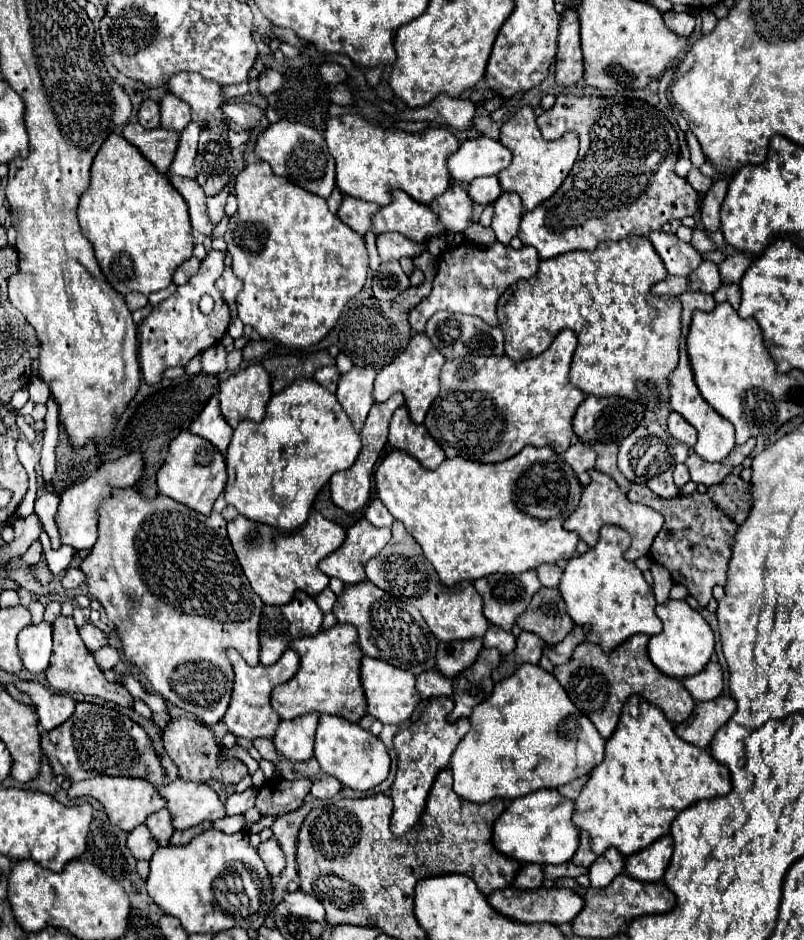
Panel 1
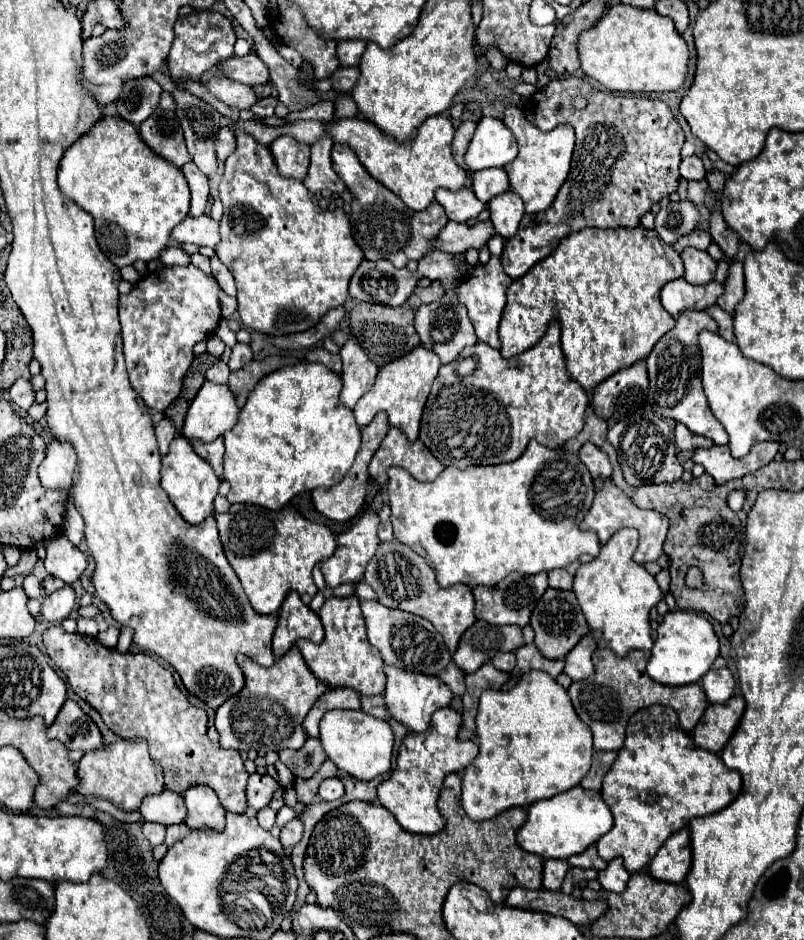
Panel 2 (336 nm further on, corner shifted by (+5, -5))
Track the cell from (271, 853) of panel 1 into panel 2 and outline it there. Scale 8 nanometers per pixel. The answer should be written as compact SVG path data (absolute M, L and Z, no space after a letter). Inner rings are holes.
M295 818L295 820L291 820L289 824L285 824L285 826L281 828L279 840L281 840L281 844L285 846L285 850L289 852L289 850L301 840L301 836L303 836L303 822L301 822L299 818Z

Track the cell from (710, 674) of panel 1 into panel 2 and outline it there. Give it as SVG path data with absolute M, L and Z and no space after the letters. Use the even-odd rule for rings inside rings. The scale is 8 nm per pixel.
M711 668L701 680L709 702L727 702L735 690L735 678L729 668Z

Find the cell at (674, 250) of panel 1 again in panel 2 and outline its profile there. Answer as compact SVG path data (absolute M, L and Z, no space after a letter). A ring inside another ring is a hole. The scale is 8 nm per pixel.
M687 248L685 252L681 252L681 258L685 262L685 280L689 284L707 284L713 280L715 270L717 270L717 262L703 250L695 250L695 248Z

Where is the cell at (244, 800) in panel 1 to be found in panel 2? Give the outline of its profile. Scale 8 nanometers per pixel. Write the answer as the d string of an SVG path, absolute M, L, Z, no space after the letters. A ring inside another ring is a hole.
M251 774L249 784L247 784L247 804L257 810L265 808L271 802L277 788L279 788L279 784L269 774L265 774L265 776Z

